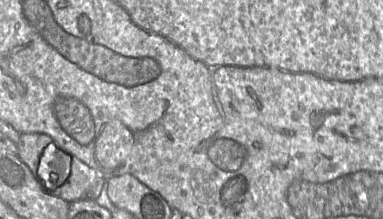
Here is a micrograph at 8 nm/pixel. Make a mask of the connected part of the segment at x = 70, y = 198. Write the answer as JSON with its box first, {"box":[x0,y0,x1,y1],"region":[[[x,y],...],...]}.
{"box":[43,155,104,203],"region":[[[72,155],[70,174],[66,181],[54,190],[44,187],[43,189],[68,203],[84,199],[95,201],[100,195],[104,182],[102,174]]]}

